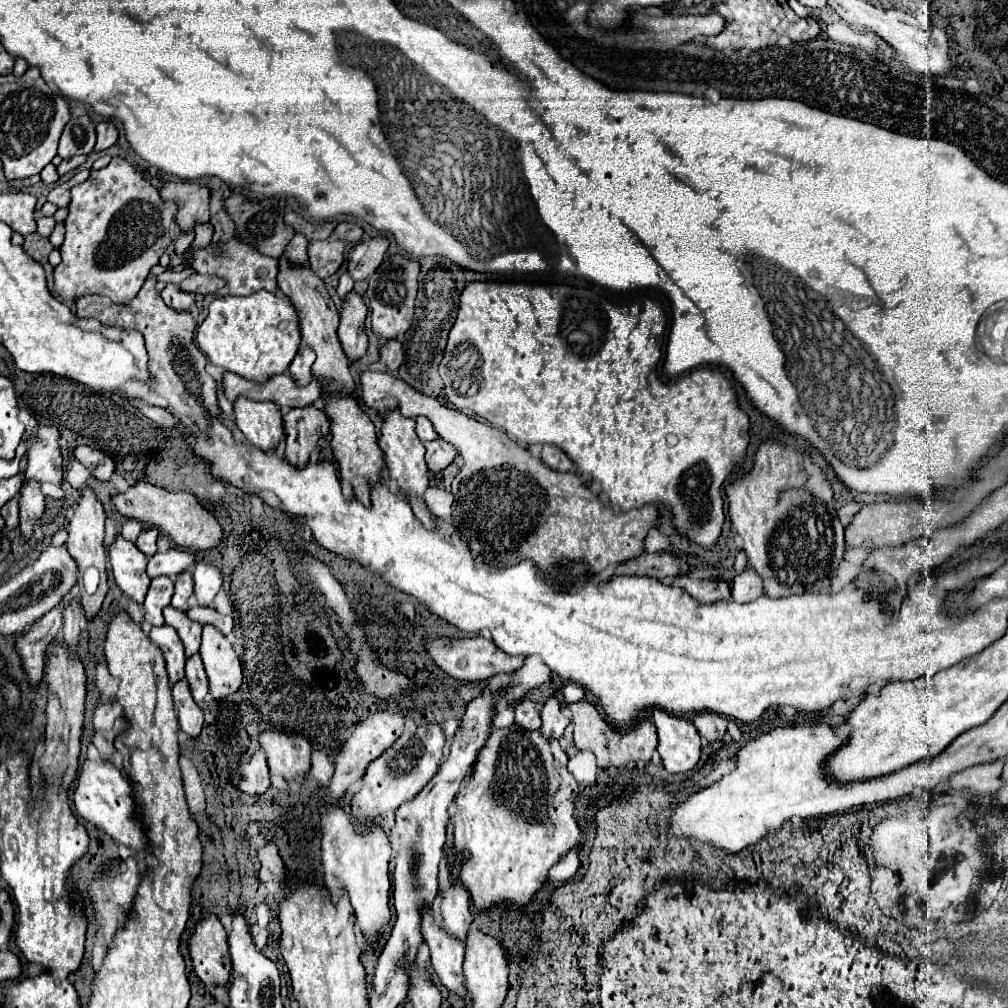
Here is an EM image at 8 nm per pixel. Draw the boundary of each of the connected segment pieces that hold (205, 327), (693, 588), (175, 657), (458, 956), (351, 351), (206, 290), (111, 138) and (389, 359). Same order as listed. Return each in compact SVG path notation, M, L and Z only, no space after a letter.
M259 290L243 298L221 296L213 300L209 304L207 318L197 330L197 344L211 364L221 366L227 372L233 372L257 384L263 384L277 374L283 374L287 368L289 376L293 376L297 384L309 384L309 380L313 378L311 364L315 360L315 352L307 346L299 348L301 334L297 324L297 312L283 294Z
M683 578L679 586L691 594L699 604L715 604L721 600L731 600L731 588L725 580L701 580L701 578Z
M163 624L163 626L153 626L151 632L149 632L149 640L163 652L163 658L165 658L165 668L167 668L167 674L169 674L169 682L175 684L177 680L181 680L185 676L183 672L183 666L185 666L185 650L183 650L183 644L177 636L177 632Z
M425 910L423 914L423 924L421 924L425 942L431 948L431 966L447 990L453 994L459 994L465 998L467 990L463 984L463 952L465 944L461 940L455 940L443 932L443 928L433 924L433 914L431 910Z
M351 292L341 310L341 324L337 328L337 336L341 340L347 358L353 362L361 360L367 352L367 336L363 332L365 316L367 316L367 306L363 298Z
M193 274L189 276L187 280L183 280L179 284L179 288L183 292L193 292L193 294L201 294L201 296L207 296L207 294L219 294L223 292L223 282L219 278L211 278L211 276L201 276L201 274Z
M101 122L97 126L97 144L95 152L103 152L117 142L117 128L111 122Z
M387 340L381 344L381 360L387 364L387 370L395 374L403 364L403 346L399 340Z

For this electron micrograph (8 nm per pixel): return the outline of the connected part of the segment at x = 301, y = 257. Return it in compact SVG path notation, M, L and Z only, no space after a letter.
M303 234L293 236L293 240L285 248L285 258L289 260L289 264L307 264L309 262L307 244L309 242L307 242L307 238Z

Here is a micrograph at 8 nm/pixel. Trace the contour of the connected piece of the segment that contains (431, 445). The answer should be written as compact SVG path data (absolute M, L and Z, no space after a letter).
M437 438L433 442L425 442L425 448L427 448L425 460L427 460L427 466L431 472L439 472L439 470L447 468L457 454L457 450L449 442L445 442L443 438Z

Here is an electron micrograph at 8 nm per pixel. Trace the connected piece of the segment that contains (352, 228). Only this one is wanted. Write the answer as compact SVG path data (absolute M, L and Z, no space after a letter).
M349 222L337 224L337 228L333 232L335 238L339 238L343 242L353 242L353 244L361 240L361 234L363 234L363 230L359 226L355 226L355 224L349 224Z

